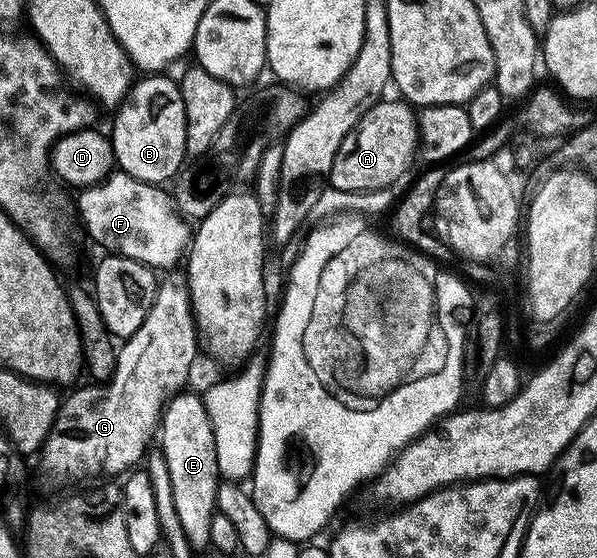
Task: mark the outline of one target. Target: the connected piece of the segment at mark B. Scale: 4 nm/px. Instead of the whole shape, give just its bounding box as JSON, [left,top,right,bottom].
[109,73,188,185]

